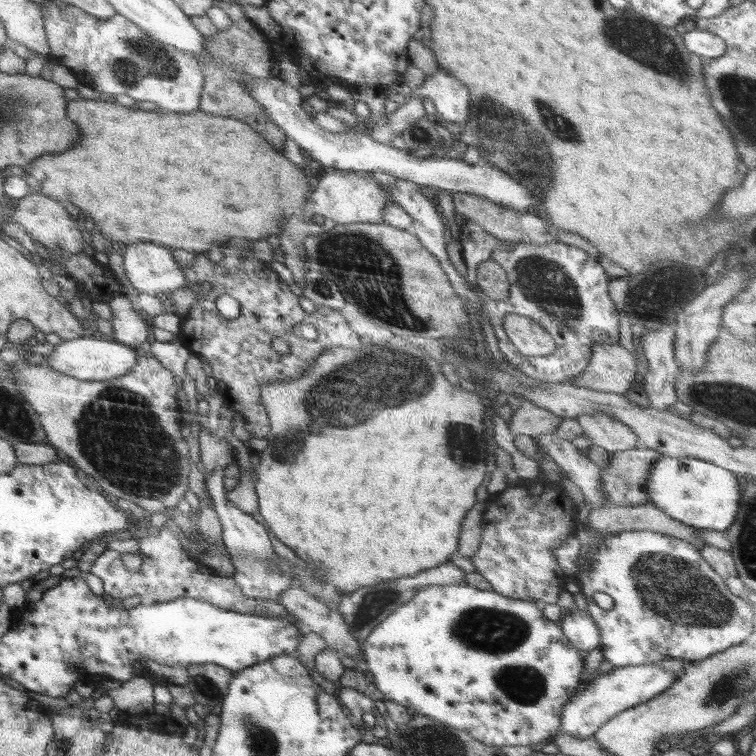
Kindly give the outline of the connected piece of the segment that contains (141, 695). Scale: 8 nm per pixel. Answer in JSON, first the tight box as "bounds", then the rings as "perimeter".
{"bounds":[106,675,154,713],"perimeter":[[[141,675],[134,676],[132,680],[122,682],[116,689],[110,689],[106,694],[114,700],[120,711],[130,713],[148,713],[153,711],[154,701],[153,684]]]}

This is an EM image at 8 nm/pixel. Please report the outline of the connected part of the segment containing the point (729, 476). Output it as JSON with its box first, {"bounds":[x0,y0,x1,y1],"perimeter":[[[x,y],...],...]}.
{"bounds":[646,456,744,530],"perimeter":[[[660,456],[646,478],[649,503],[656,504],[666,515],[684,524],[710,530],[732,526],[740,508],[744,478],[735,472],[698,458]]]}

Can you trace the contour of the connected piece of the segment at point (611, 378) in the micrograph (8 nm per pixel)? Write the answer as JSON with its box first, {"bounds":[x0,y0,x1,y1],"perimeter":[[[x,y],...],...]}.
{"bounds":[578,344,638,394],"perimeter":[[[596,344],[592,346],[592,356],[586,370],[578,376],[580,384],[594,391],[624,394],[638,377],[635,358],[620,344]]]}

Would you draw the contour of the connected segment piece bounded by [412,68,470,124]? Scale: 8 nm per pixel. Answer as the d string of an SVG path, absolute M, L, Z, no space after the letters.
M446 69L427 76L418 89L412 89L422 100L430 98L444 122L464 124L470 114L470 91Z

